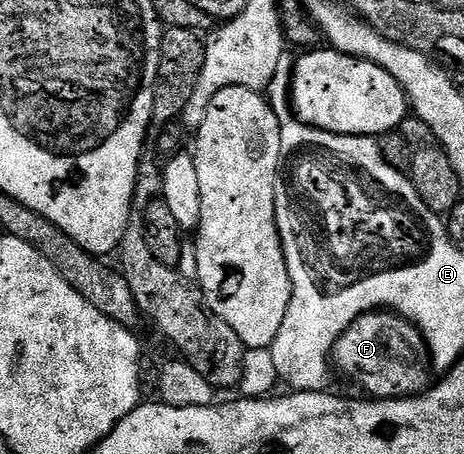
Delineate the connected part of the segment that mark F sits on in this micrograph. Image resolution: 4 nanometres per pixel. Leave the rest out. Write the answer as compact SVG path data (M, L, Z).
M372 311L358 314L352 320L350 327L344 331L333 350L333 365L339 369L355 385L364 389L366 396L371 399L386 399L389 397L415 397L426 393L433 381L433 370L429 364L427 346L419 329L412 321L405 320L398 313L390 311Z

